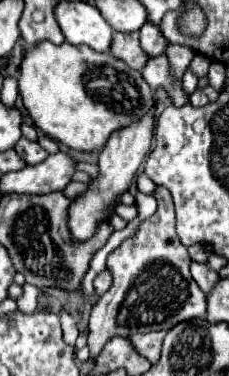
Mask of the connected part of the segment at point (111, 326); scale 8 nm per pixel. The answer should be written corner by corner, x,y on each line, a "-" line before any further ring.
159,186
155,190
155,198
159,202
157,212
143,220
135,232
133,238
127,238
121,242
121,246
109,254
107,258
107,268
113,274
113,284
111,288
97,300
97,304
91,310
91,318
89,318
89,338
87,338
87,346
89,346
89,360
95,360
99,356
99,352
103,350
103,346
107,344
107,340
115,338
115,336
133,336
137,332
153,332
153,330
169,330
173,328
177,322
183,320
191,320
191,318
203,318
205,316
205,294
197,288
195,280
191,278
189,272
189,264
191,258
187,254
187,248
181,244
177,232
175,232
175,206
171,200
171,194
167,188

